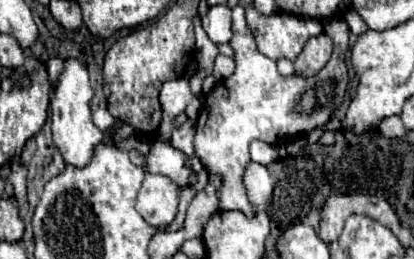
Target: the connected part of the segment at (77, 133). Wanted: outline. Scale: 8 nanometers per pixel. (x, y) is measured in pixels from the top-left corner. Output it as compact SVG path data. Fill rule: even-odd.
M68 59L64 63L64 73L60 75L60 81L56 85L54 97L52 97L52 141L54 145L60 149L66 165L72 167L84 167L88 165L88 161L92 161L92 153L96 149L96 145L100 143L108 143L112 147L118 149L138 149L142 155L146 155L150 151L150 141L138 139L138 137L128 137L124 141L108 141L104 139L102 131L92 123L90 117L90 99L92 99L92 87L90 87L90 77L88 71L82 63L78 63L76 59Z

